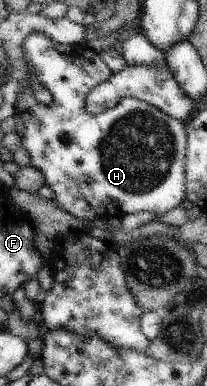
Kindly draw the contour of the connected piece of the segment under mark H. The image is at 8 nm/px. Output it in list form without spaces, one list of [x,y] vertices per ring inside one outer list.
[[[33,32],[23,42],[22,58],[29,73],[49,92],[51,101],[39,103],[30,88],[19,91],[16,112],[21,113],[25,124],[21,146],[30,153],[32,166],[44,173],[45,185],[56,194],[52,200],[56,209],[62,209],[72,217],[101,223],[142,212],[163,216],[181,207],[186,198],[184,153],[187,151],[187,126],[181,120],[135,98],[120,101],[116,108],[97,116],[87,113],[85,100],[88,93],[108,81],[113,72],[98,52],[89,49],[86,41],[73,45],[60,44],[44,33]]]

